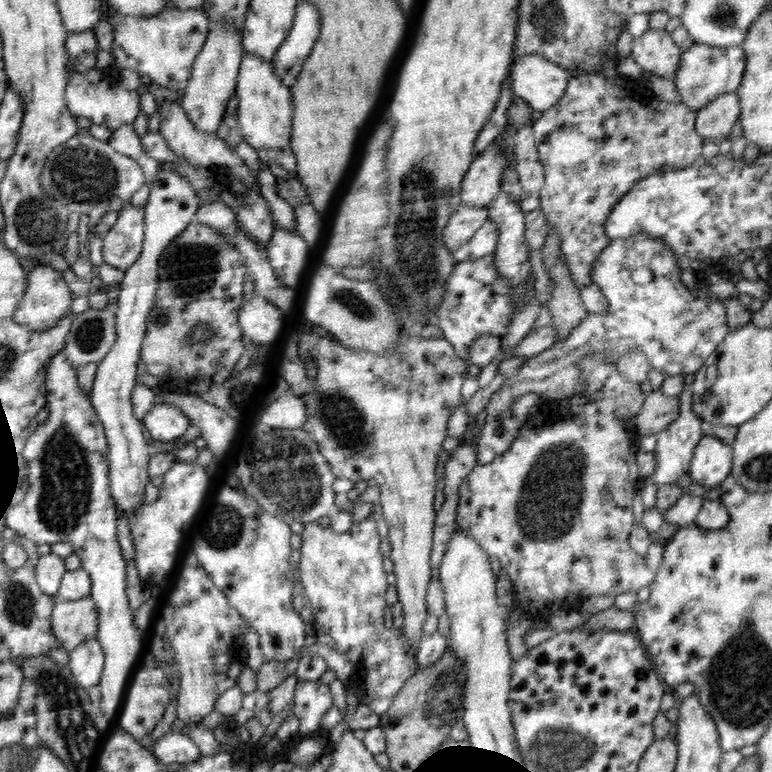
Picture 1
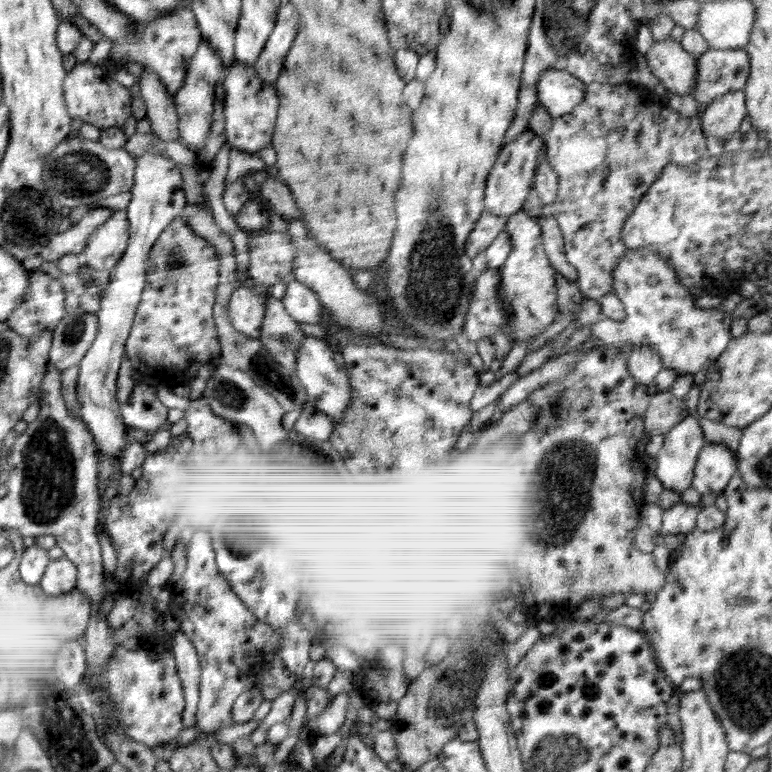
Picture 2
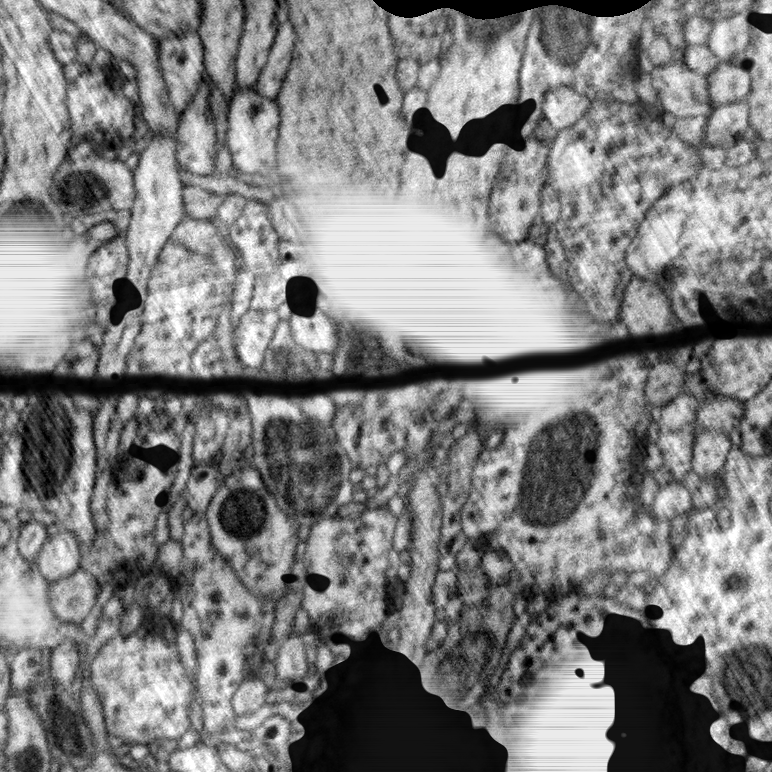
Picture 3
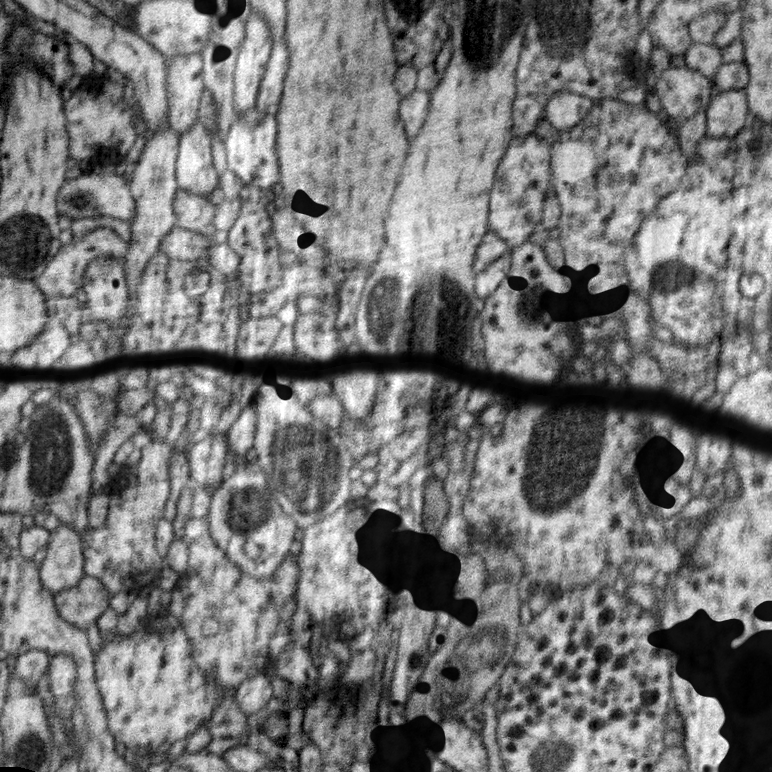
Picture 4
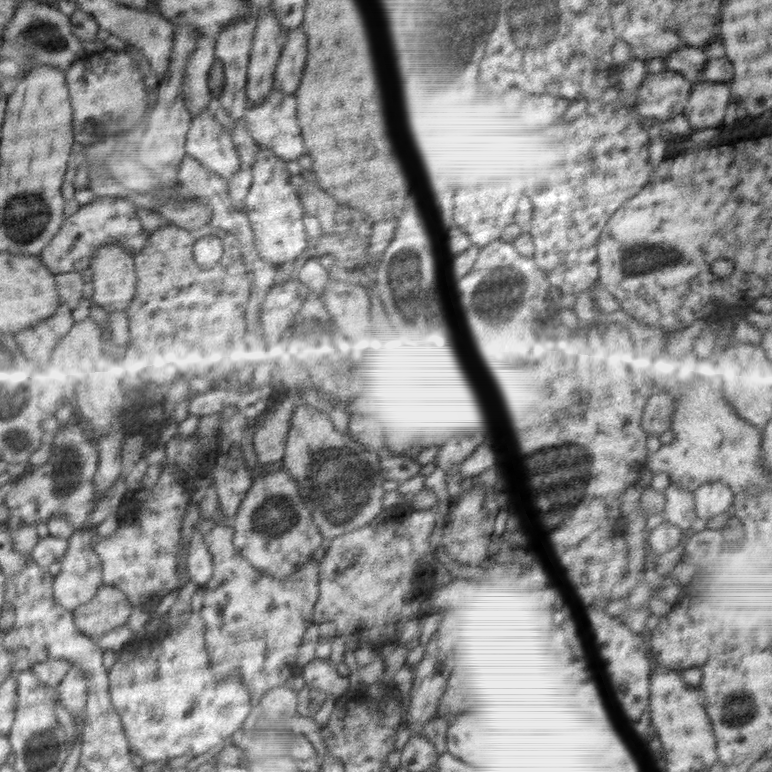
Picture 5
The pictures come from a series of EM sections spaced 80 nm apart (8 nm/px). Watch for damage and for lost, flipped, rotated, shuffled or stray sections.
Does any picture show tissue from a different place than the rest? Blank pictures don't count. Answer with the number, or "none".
none

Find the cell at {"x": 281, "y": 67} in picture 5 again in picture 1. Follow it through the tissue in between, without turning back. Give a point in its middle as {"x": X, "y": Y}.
{"x": 288, "y": 63}

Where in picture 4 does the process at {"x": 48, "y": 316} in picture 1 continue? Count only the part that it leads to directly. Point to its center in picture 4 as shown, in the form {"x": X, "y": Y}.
{"x": 63, "y": 313}

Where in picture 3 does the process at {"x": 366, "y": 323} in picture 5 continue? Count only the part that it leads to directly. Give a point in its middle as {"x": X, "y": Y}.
{"x": 312, "y": 329}

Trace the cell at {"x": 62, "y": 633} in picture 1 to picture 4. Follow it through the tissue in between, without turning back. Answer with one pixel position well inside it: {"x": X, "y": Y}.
{"x": 83, "y": 605}

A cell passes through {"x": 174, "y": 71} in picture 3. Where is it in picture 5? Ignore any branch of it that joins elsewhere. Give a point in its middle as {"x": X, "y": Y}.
{"x": 197, "y": 94}

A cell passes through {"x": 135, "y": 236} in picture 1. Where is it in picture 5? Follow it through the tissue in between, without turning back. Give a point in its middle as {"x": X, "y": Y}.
{"x": 114, "y": 272}

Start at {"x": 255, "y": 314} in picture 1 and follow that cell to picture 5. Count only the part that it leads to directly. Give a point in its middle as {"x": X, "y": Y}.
{"x": 285, "y": 301}

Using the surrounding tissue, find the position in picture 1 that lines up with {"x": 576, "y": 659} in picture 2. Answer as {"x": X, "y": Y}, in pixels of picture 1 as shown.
{"x": 571, "y": 657}

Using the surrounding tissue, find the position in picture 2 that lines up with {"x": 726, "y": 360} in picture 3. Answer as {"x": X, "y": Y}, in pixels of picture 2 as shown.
{"x": 728, "y": 386}

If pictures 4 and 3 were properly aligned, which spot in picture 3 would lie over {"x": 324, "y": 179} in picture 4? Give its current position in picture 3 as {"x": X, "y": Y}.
{"x": 327, "y": 174}

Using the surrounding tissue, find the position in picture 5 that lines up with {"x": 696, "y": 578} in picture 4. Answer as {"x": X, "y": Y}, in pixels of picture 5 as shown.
{"x": 688, "y": 605}

